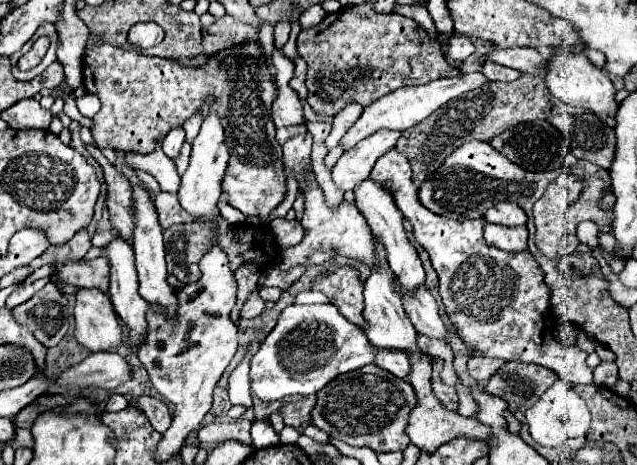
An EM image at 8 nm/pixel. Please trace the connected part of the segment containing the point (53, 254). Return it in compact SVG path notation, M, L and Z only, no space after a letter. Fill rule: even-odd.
M81 230L79 234L75 234L69 242L65 242L65 246L49 246L41 256L37 256L31 264L29 270L37 270L43 264L49 262L63 262L63 260L79 260L87 254L87 250L91 248L91 238L87 234L87 230Z

